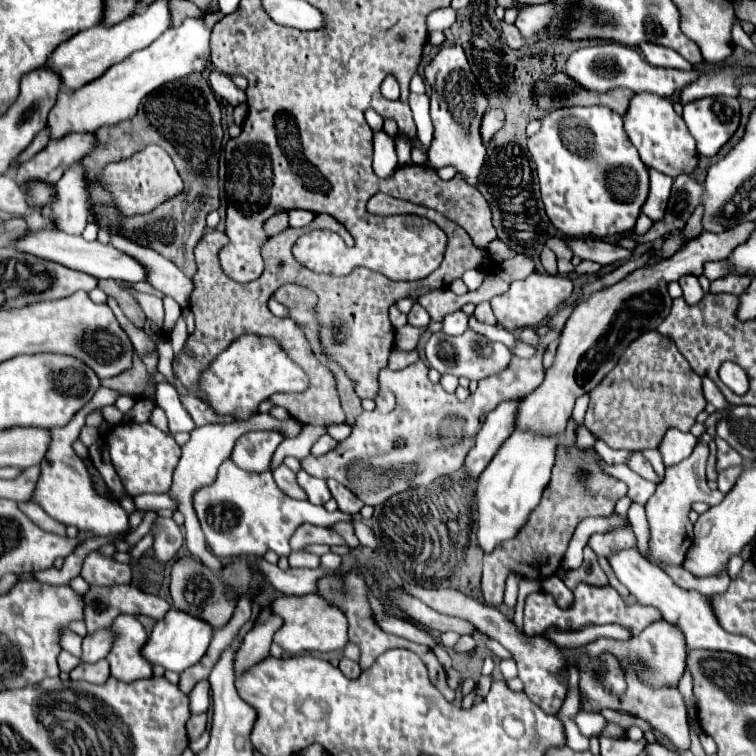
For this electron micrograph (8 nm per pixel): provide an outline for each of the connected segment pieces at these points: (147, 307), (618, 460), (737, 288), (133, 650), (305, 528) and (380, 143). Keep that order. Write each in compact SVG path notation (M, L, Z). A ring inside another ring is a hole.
M127 288L127 291L136 296L136 300L140 302L140 306L143 308L146 318L150 318L152 322L156 322L158 326L163 326L164 308L162 308L162 300L160 300L160 298L147 293L134 292L132 288Z
M595 437L595 450L608 465L625 464L632 451L613 450L603 440Z
M730 274L730 276L724 276L724 278L714 280L709 292L713 294L731 293L740 296L746 292L750 280L752 280L752 276L736 276L736 274Z
M128 614L114 620L112 630L116 632L116 642L108 654L112 676L122 682L136 682L152 678L152 664L142 658L142 648L148 642L144 626Z
M302 524L294 534L290 545L292 551L301 551L306 544L346 544L344 538L332 530L332 528L322 528L322 526L314 526L314 524Z
M374 130L374 172L380 178L390 178L398 168L394 138L386 130Z

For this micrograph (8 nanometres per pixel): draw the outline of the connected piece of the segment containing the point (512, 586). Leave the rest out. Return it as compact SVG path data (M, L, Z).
M512 573L506 581L504 603L510 608L514 608L516 606L518 587L521 579L522 577L520 575Z

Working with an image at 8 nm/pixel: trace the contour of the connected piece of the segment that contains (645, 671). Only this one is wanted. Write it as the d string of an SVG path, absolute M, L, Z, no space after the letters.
M666 620L652 622L648 628L644 628L644 632L640 632L640 636L634 636L628 642L620 642L620 640L612 640L612 638L598 638L598 640L586 644L582 650L590 656L612 652L618 658L640 660L638 674L642 676L642 680L646 680L652 686L664 686L664 684L676 686L684 672L684 660L686 660L684 636L680 636L680 632L676 632L676 628L672 628L672 624L668 624Z

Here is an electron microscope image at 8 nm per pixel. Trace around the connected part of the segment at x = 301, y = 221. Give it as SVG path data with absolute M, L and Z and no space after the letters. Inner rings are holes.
M294 208L294 210L288 210L288 220L290 220L290 226L292 228L302 228L302 226L308 226L312 222L314 214L308 212L308 210L300 210L300 208Z

